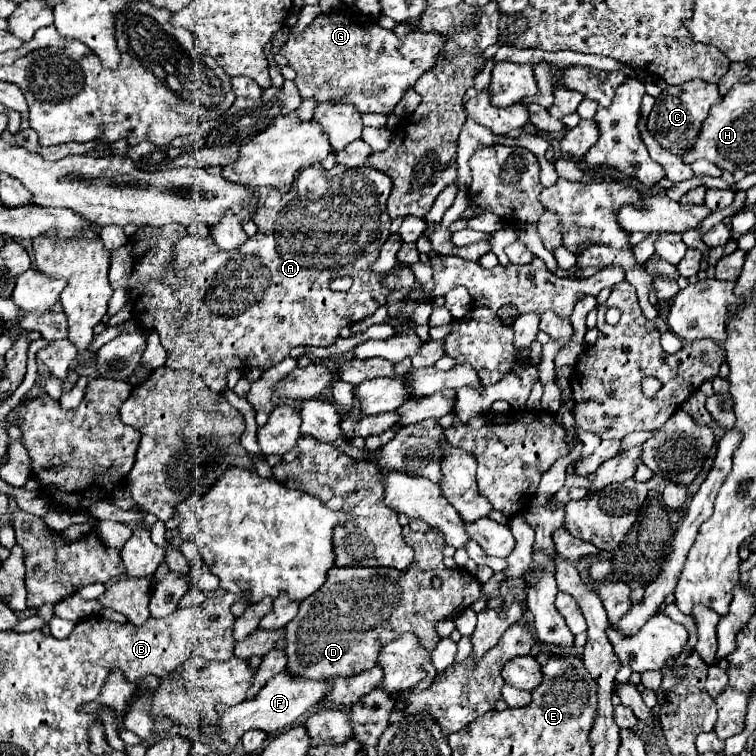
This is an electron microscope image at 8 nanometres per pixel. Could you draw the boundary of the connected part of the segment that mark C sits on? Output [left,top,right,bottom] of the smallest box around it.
[647,80,721,158]

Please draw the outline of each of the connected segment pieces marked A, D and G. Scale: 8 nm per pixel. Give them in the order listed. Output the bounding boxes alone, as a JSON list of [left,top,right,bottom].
[[131,164,393,392],[287,528,501,680],[281,10,445,114]]

